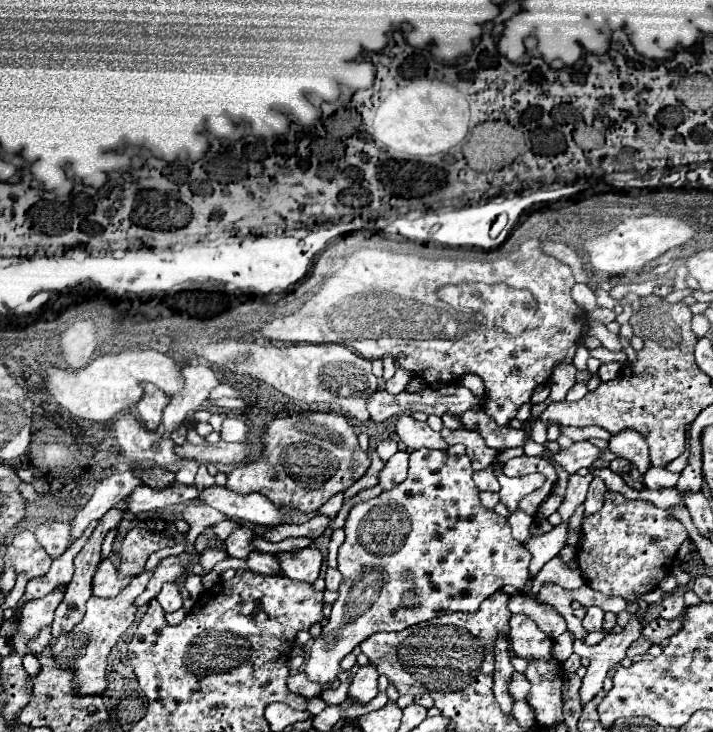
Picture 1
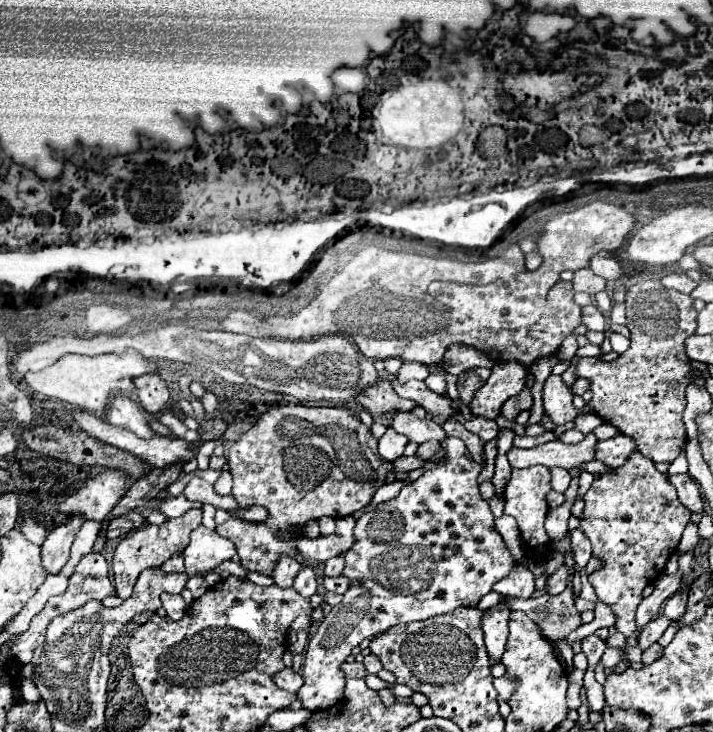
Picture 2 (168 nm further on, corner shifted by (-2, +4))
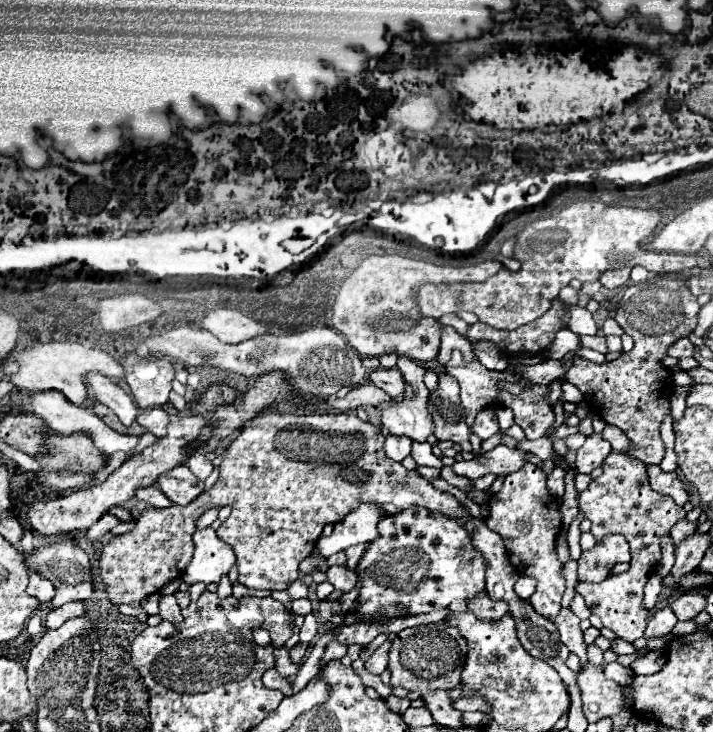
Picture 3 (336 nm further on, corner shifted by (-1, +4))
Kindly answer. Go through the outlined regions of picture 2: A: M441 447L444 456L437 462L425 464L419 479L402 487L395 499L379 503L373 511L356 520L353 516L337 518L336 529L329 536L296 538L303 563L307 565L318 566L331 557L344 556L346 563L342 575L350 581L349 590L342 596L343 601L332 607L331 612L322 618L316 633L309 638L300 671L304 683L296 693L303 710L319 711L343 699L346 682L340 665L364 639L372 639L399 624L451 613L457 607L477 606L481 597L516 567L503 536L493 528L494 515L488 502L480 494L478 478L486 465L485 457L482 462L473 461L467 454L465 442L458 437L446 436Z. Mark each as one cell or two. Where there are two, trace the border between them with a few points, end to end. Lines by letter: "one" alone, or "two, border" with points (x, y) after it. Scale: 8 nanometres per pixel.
A: two, border (356, 520), (353, 530), (354, 542), (344, 555)

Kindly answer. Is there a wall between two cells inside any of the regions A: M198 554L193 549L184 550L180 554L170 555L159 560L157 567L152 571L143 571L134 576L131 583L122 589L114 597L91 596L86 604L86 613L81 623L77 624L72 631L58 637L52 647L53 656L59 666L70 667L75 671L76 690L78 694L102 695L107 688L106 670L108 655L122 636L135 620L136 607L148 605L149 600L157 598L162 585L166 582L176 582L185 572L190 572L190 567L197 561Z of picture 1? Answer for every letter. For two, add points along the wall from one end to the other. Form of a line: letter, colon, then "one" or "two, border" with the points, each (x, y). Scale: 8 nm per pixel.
A: two, border (152, 571), (147, 584), (132, 602), (135, 607)

